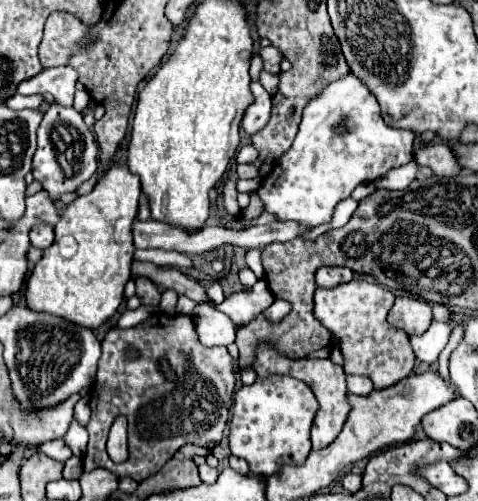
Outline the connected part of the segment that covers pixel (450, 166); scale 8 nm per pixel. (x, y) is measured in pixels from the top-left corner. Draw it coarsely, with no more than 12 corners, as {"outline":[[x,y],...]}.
{"outline":[[418,144],[414,158],[436,176],[460,172],[448,144]]}

